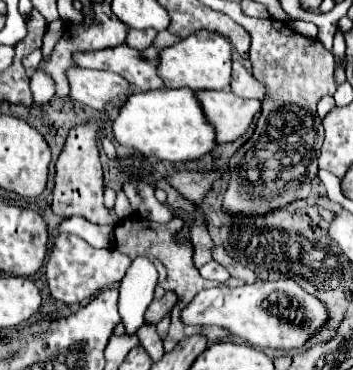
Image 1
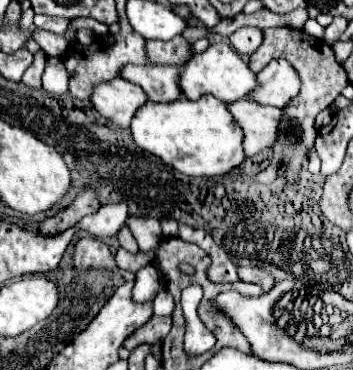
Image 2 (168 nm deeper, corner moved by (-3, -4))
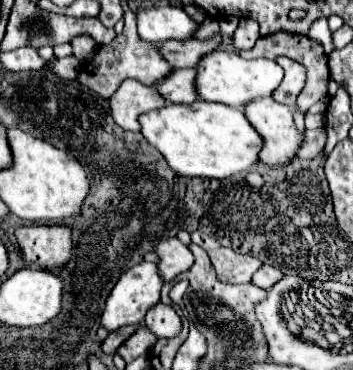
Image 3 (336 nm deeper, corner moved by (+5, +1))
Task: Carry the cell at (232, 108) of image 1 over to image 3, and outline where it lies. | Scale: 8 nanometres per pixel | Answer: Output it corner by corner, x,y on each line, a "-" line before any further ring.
258,98
244,110
250,124
262,134
264,148
260,160
268,166
284,166
298,156
304,132
296,130
292,110
272,98

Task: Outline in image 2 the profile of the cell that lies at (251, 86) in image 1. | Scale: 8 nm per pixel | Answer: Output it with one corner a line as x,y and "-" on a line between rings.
286,59
272,61
266,69
256,73
256,79
260,79
260,87
252,91
250,99
264,105
284,107
292,97
298,95
300,89
300,79

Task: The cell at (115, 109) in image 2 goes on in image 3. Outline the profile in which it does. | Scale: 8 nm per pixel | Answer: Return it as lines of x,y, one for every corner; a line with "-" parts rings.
124,80
110,98
110,112
118,126
130,132
140,132
138,116
166,104
168,102
154,86
144,86
136,80

